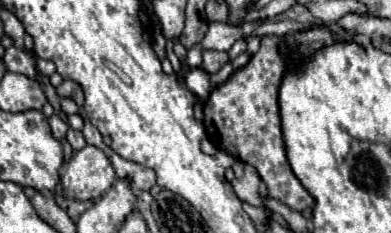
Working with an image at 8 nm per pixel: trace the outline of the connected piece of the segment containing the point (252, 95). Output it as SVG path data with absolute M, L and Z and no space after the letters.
M264 36L260 50L250 58L250 62L212 90L210 98L204 102L204 126L210 142L218 150L236 156L258 170L268 188L268 196L284 202L292 210L302 212L312 202L312 196L290 170L278 114L278 86L284 72L294 68L294 62L282 58L278 52L278 42L278 36Z

